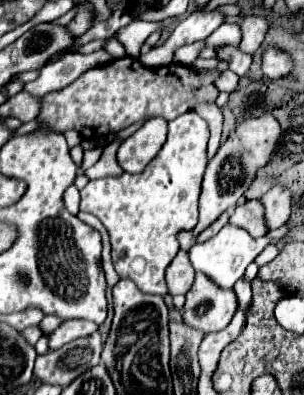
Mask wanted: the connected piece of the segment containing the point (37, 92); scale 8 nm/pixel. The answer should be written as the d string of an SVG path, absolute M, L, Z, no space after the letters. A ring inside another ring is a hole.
M103 49L89 53L89 55L69 53L55 63L47 63L45 67L41 67L39 77L31 83L25 83L23 91L33 97L43 97L45 93L63 89L65 85L75 81L81 73L85 73L87 69L93 69L97 65L105 65L105 61L111 61L111 55Z

